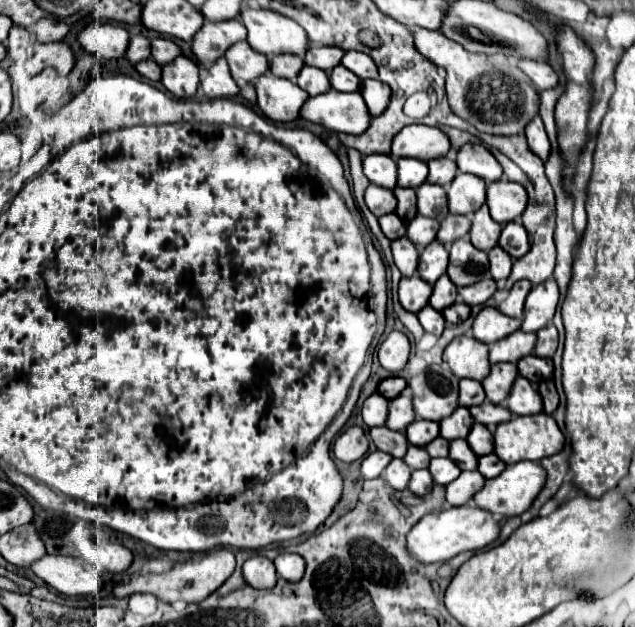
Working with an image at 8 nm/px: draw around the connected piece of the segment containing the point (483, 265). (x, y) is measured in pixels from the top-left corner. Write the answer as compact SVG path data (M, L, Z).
M462 237L452 243L448 277L456 287L478 283L488 275L488 255L476 249L468 237Z

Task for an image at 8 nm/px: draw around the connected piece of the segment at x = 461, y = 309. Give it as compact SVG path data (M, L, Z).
M454 303L454 305L446 307L442 313L444 313L446 321L450 321L450 323L462 323L462 321L466 321L470 317L470 307L466 303Z

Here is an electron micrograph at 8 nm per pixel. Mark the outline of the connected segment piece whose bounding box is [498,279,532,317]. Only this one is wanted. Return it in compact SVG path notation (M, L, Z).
M522 279L522 281L514 283L514 287L512 287L510 293L508 293L508 297L500 303L498 309L500 309L504 315L508 315L508 317L522 317L524 299L526 299L530 287L532 287L532 283L530 283L528 279Z

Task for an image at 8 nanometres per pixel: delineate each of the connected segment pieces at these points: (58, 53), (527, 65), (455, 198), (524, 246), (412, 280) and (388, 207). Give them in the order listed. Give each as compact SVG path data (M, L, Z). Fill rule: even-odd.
M60 41L60 43L36 43L34 45L34 57L28 61L26 71L30 75L38 75L46 67L54 67L60 75L68 75L74 67L74 53L72 49Z
M520 59L516 65L534 81L538 91L554 89L558 85L558 75L556 75L556 71L548 63L532 61L532 59Z
M458 173L448 187L450 213L472 215L474 211L478 211L478 207L484 205L484 201L486 201L486 183L476 175Z
M510 221L500 235L500 247L506 249L512 257L522 257L530 251L530 239L528 239L528 231L524 229L522 223Z
M418 275L402 277L400 287L398 287L398 297L400 297L400 303L406 311L418 313L422 307L428 305L430 295L432 295L432 285L428 285Z
M370 185L366 189L366 205L368 209L376 215L376 217L382 217L386 213L392 213L394 207L396 207L396 199L394 199L394 193L390 189L382 189L378 185Z

